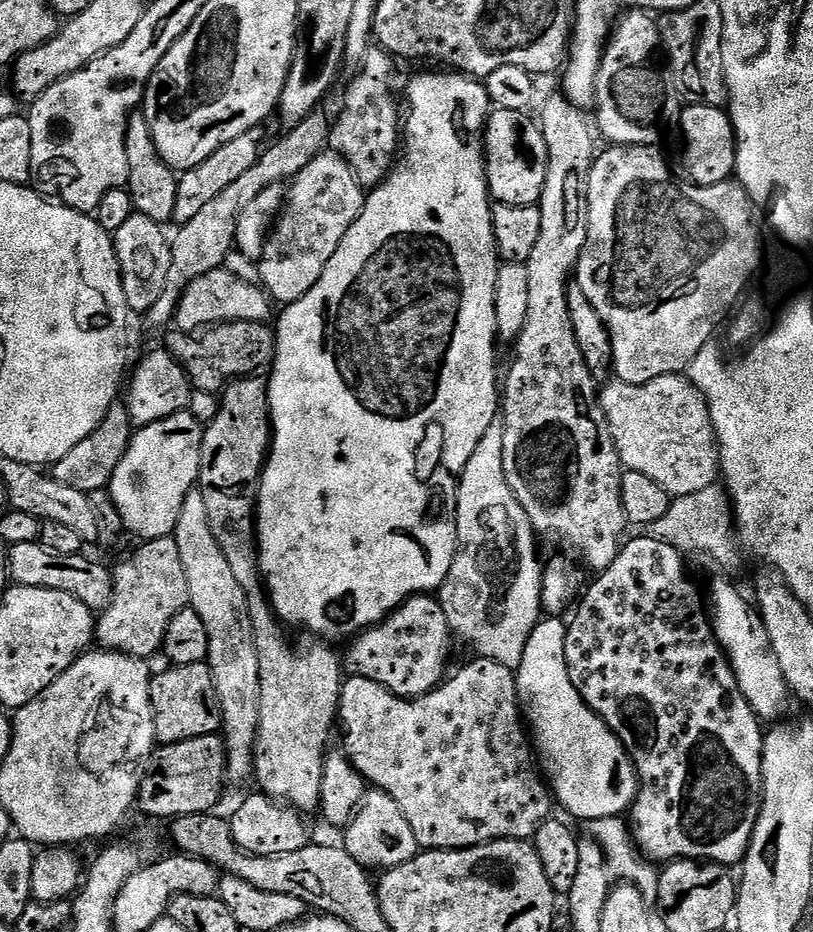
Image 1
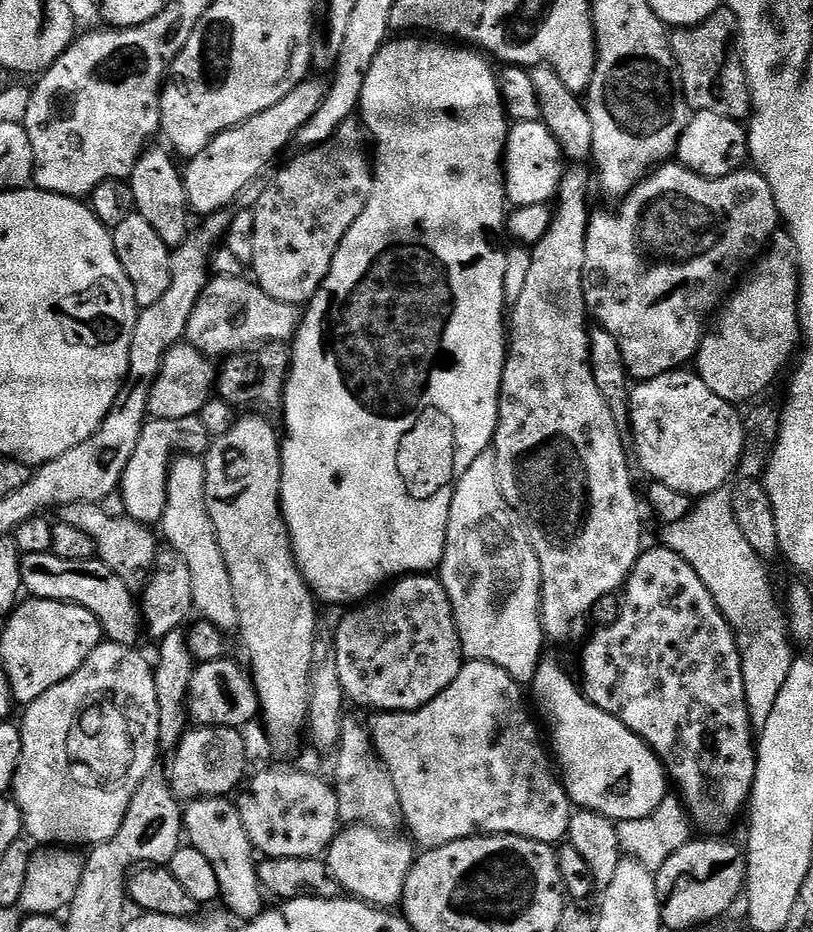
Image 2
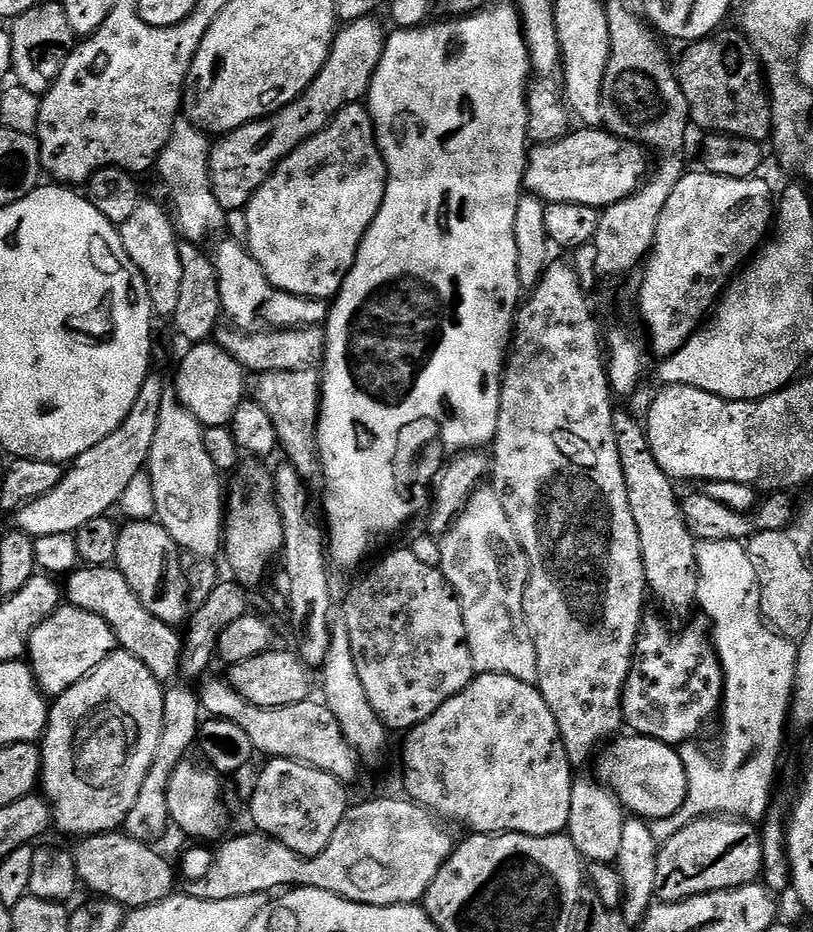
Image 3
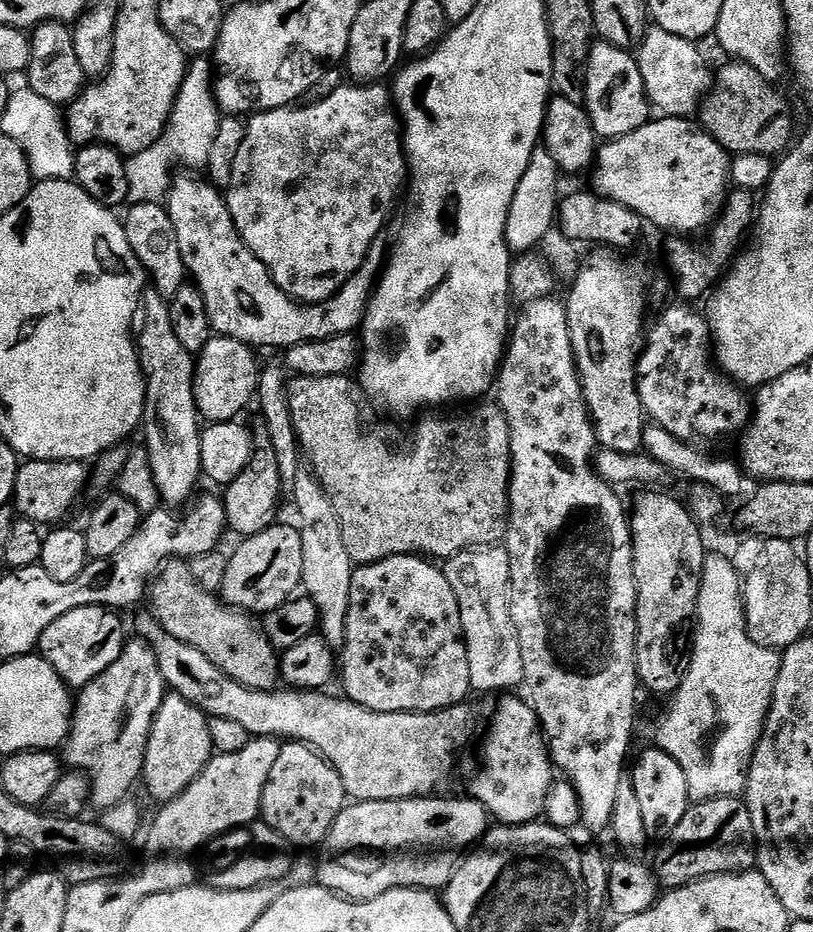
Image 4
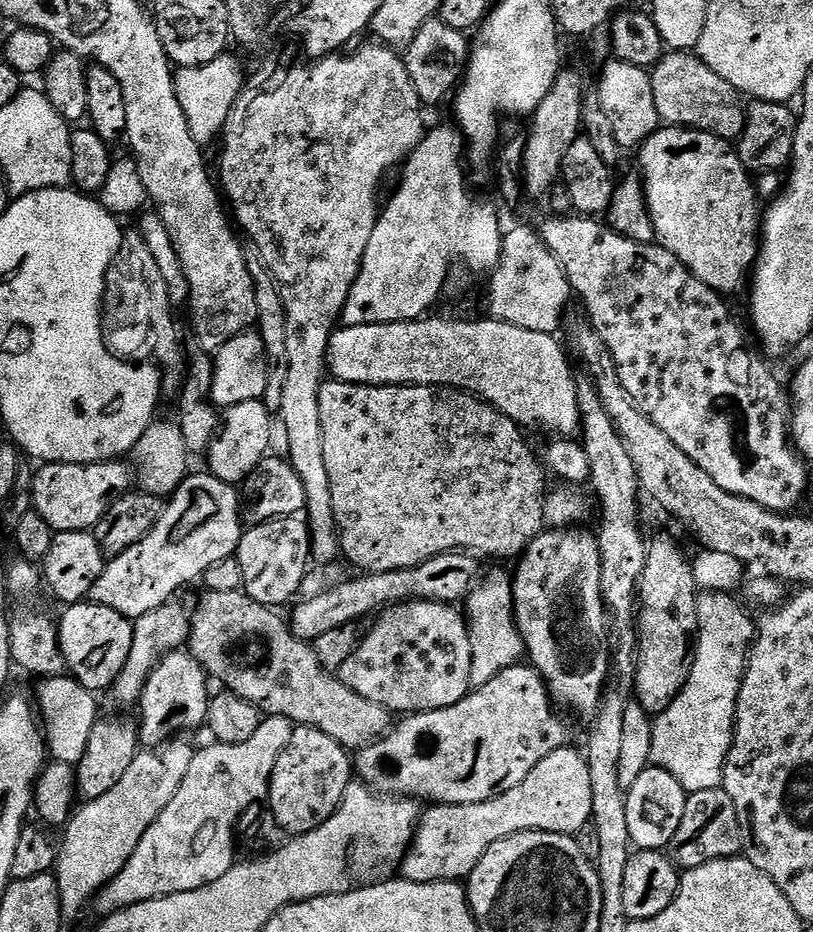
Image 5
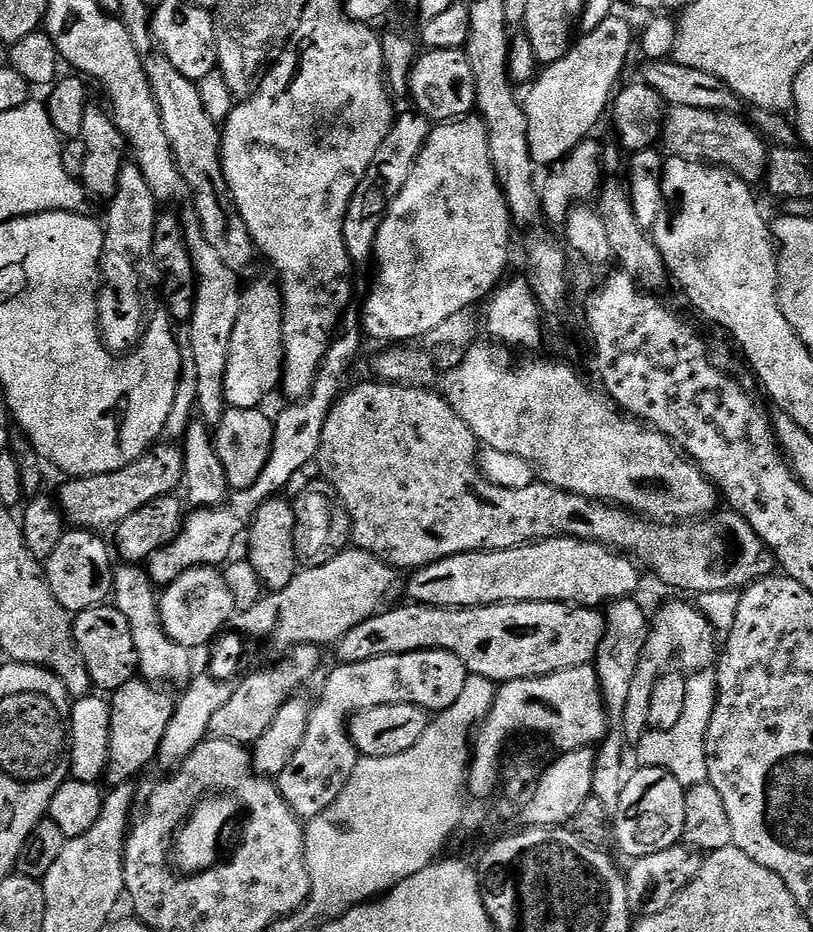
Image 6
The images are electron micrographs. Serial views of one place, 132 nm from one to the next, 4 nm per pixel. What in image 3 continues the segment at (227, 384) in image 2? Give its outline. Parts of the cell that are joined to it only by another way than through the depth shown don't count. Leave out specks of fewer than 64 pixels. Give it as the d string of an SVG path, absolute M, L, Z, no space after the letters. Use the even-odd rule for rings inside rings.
M312 368L302 370L274 370L273 372L257 372L249 375L246 380L246 396L266 412L274 424L274 434L279 451L284 451L283 459L298 470L305 482L321 475L320 457L316 454L316 422L320 418L320 378L321 373Z

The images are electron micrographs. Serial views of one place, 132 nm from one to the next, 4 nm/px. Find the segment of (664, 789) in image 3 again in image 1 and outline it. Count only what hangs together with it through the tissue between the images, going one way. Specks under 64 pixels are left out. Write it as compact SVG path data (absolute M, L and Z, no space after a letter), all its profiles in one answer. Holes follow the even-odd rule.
M544 618L534 626L526 648L522 650L520 665L514 670L516 698L530 733L539 767L550 785L555 803L559 807L561 804L570 815L577 816L581 822L611 816L623 817L631 809L636 801L636 793L640 790L636 766L627 750L621 746L619 738L604 724L604 719L585 702L582 694L578 694L574 682L570 682L570 670L566 666L567 633L567 623L560 618Z

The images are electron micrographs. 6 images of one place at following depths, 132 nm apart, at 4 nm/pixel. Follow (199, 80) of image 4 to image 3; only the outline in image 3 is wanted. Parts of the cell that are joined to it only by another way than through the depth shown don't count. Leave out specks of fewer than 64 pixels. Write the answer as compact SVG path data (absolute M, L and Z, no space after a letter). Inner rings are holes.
M186 118L176 121L170 142L163 148L154 168L168 192L175 216L175 226L183 241L203 243L210 234L220 230L228 219L227 213L218 206L209 180L208 160L211 152L209 137L193 126Z

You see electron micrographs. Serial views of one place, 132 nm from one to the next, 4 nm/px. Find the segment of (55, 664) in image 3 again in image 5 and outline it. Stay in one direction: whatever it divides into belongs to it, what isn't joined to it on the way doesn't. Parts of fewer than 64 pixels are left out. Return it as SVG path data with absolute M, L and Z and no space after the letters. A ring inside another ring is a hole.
M91 602L73 604L63 611L64 617L59 617L58 627L67 671L93 694L100 694L103 688L104 691L111 689L118 674L122 674L122 666L126 666L126 658L130 658L134 642L133 621L118 614L118 610Z

